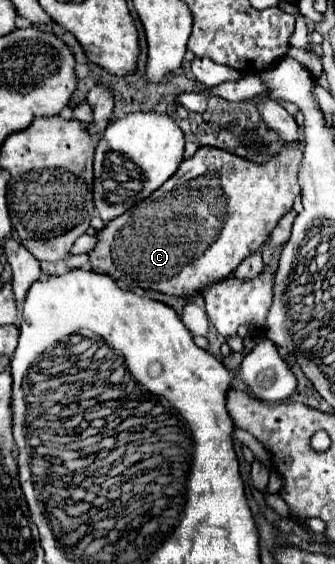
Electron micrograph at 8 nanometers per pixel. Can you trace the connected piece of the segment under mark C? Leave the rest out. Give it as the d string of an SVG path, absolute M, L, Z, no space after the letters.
M201 146L195 156L183 160L177 174L173 174L149 198L135 204L119 218L107 222L107 226L97 232L97 246L89 252L93 270L99 268L115 280L125 274L135 280L135 286L141 284L145 290L157 290L183 298L193 296L199 288L203 288L203 284L213 284L233 274L243 256L247 256L247 252L255 252L255 248L269 238L279 218L291 210L293 200L299 196L299 162L301 150L293 146L283 146L279 154L271 156L263 164L239 158L221 148Z

